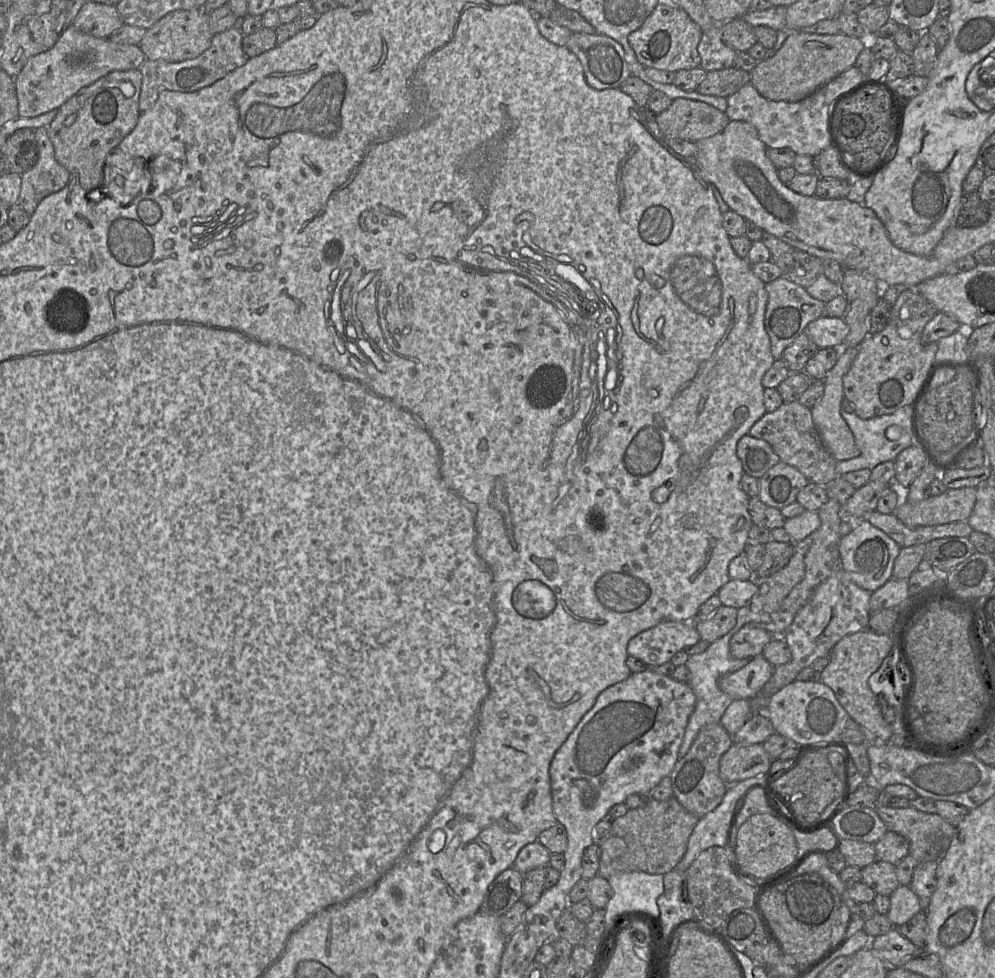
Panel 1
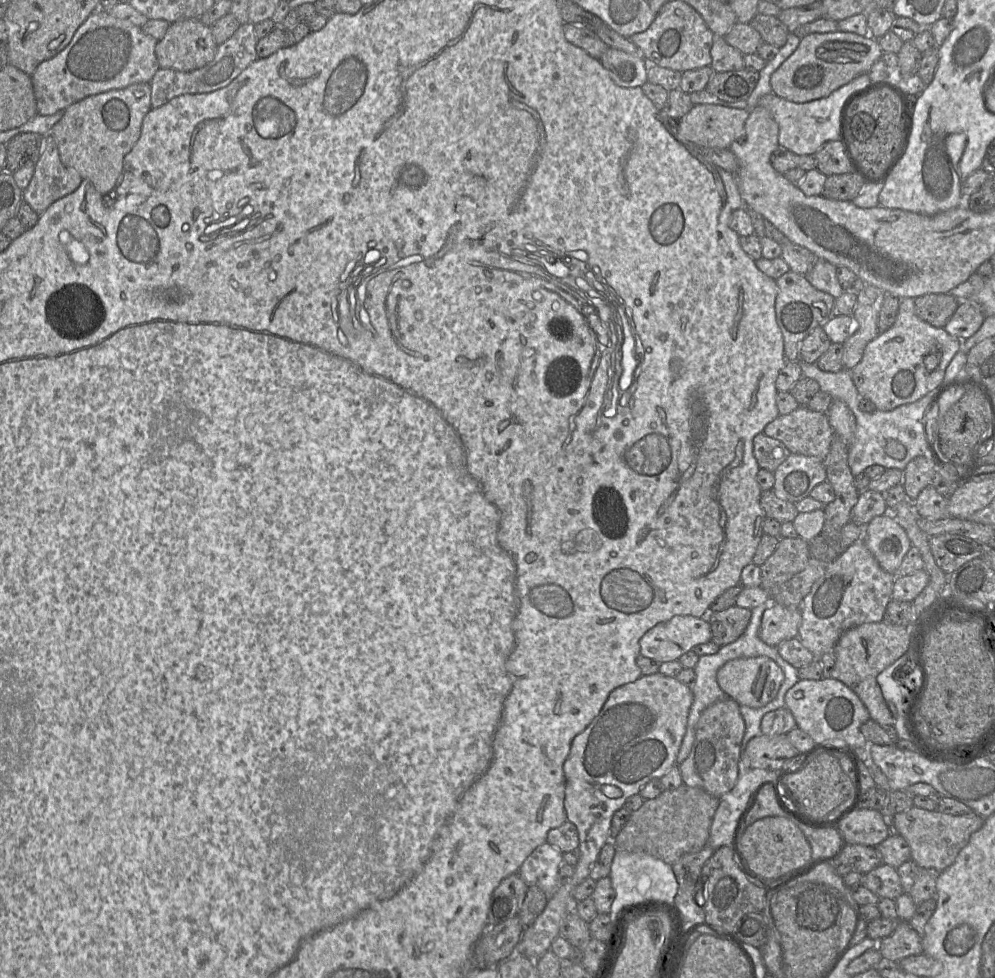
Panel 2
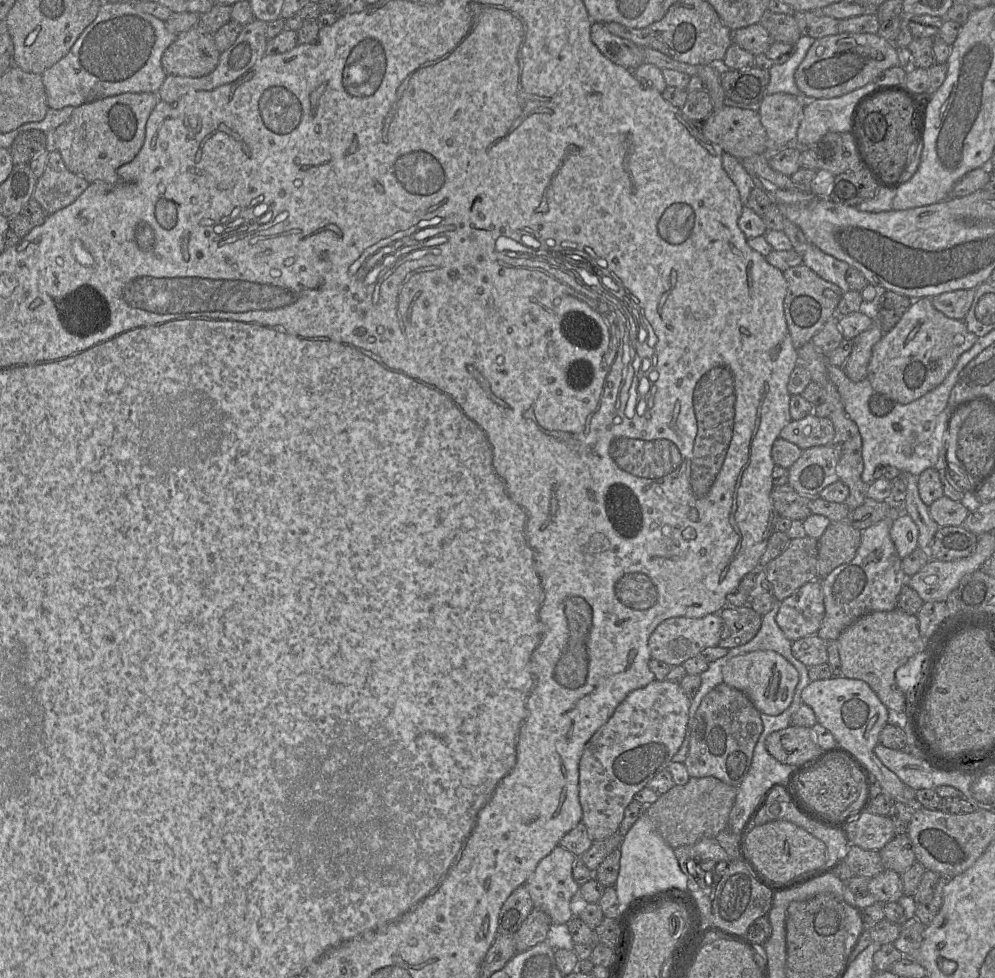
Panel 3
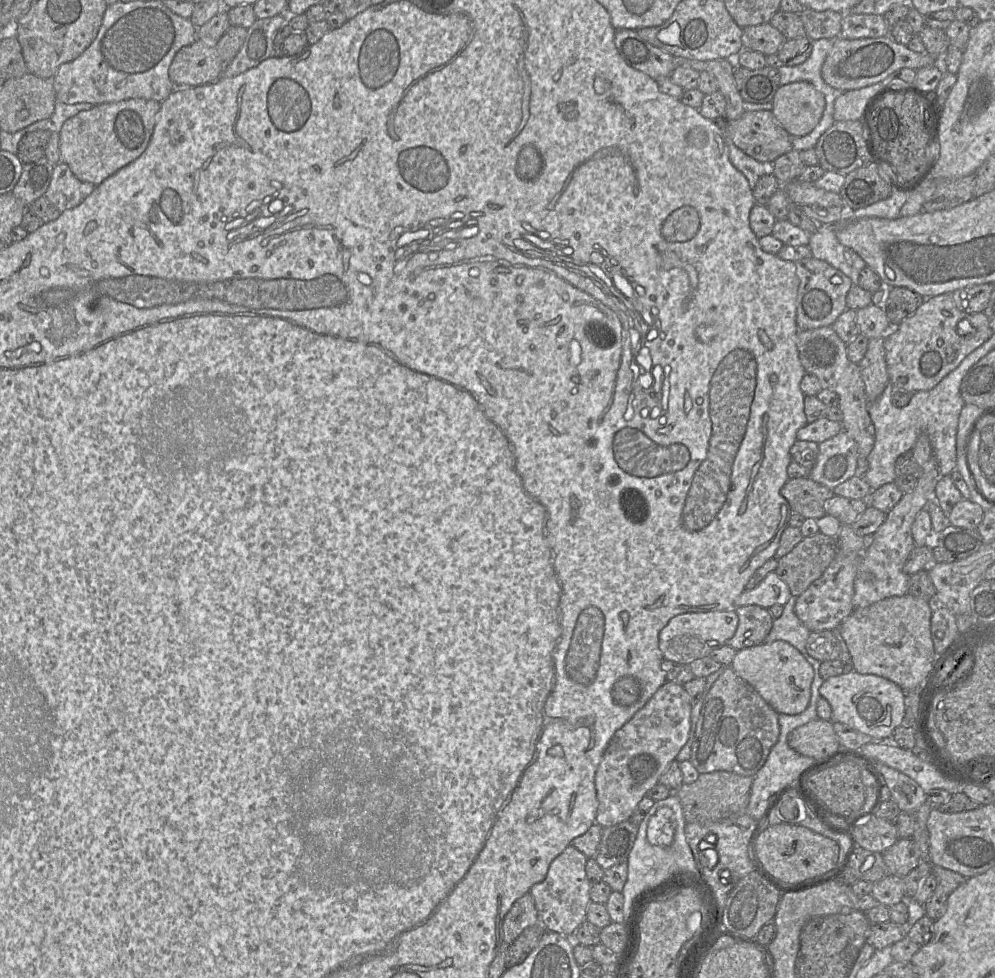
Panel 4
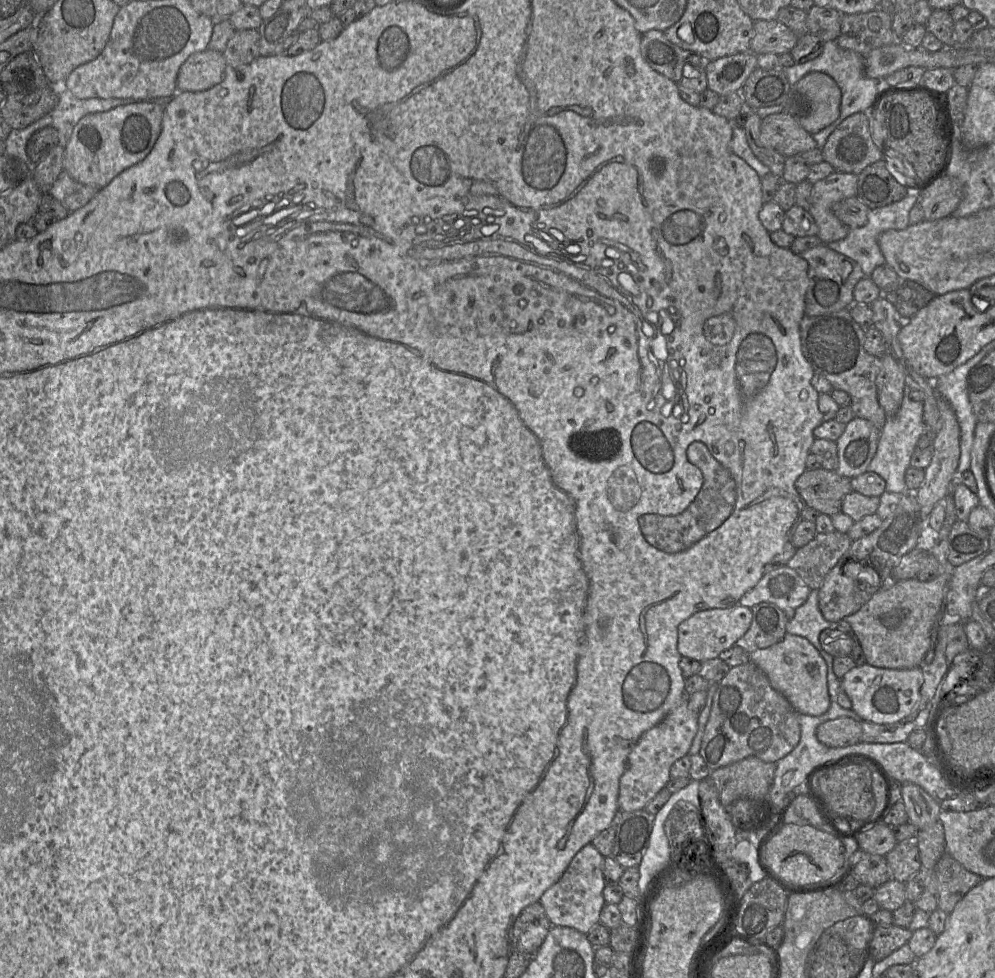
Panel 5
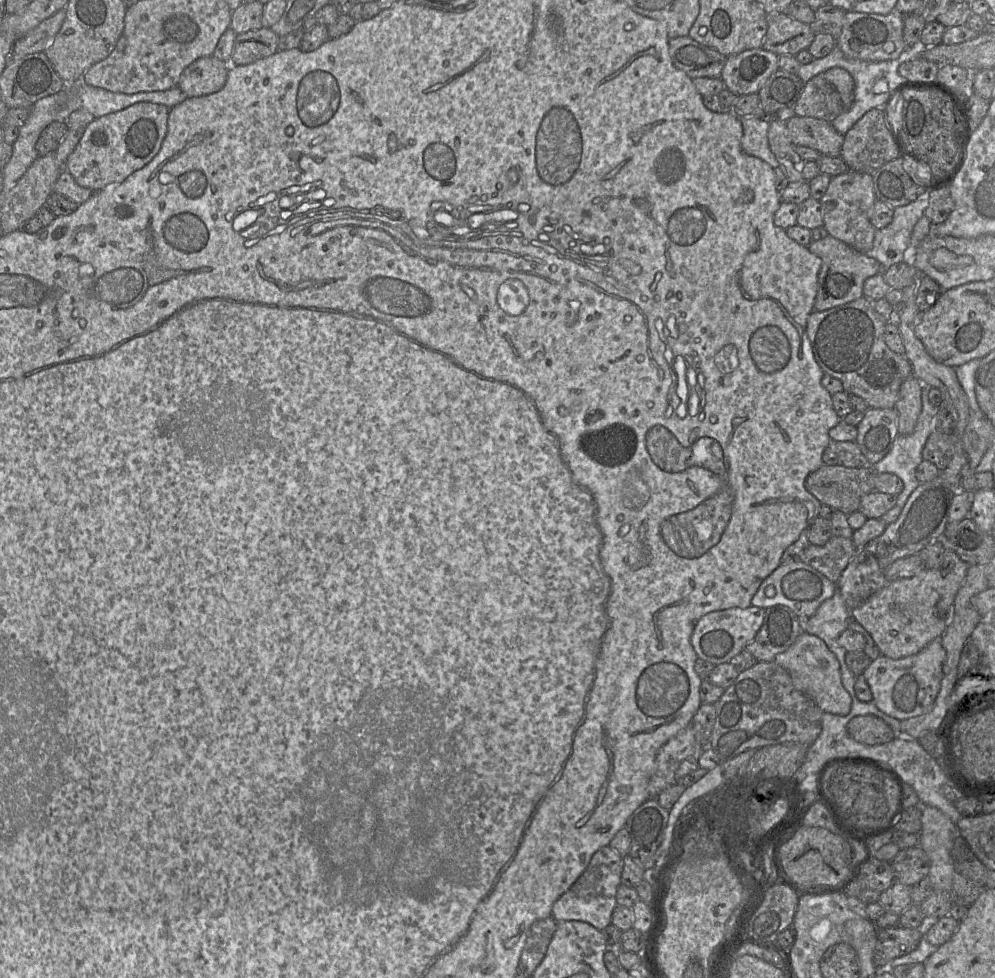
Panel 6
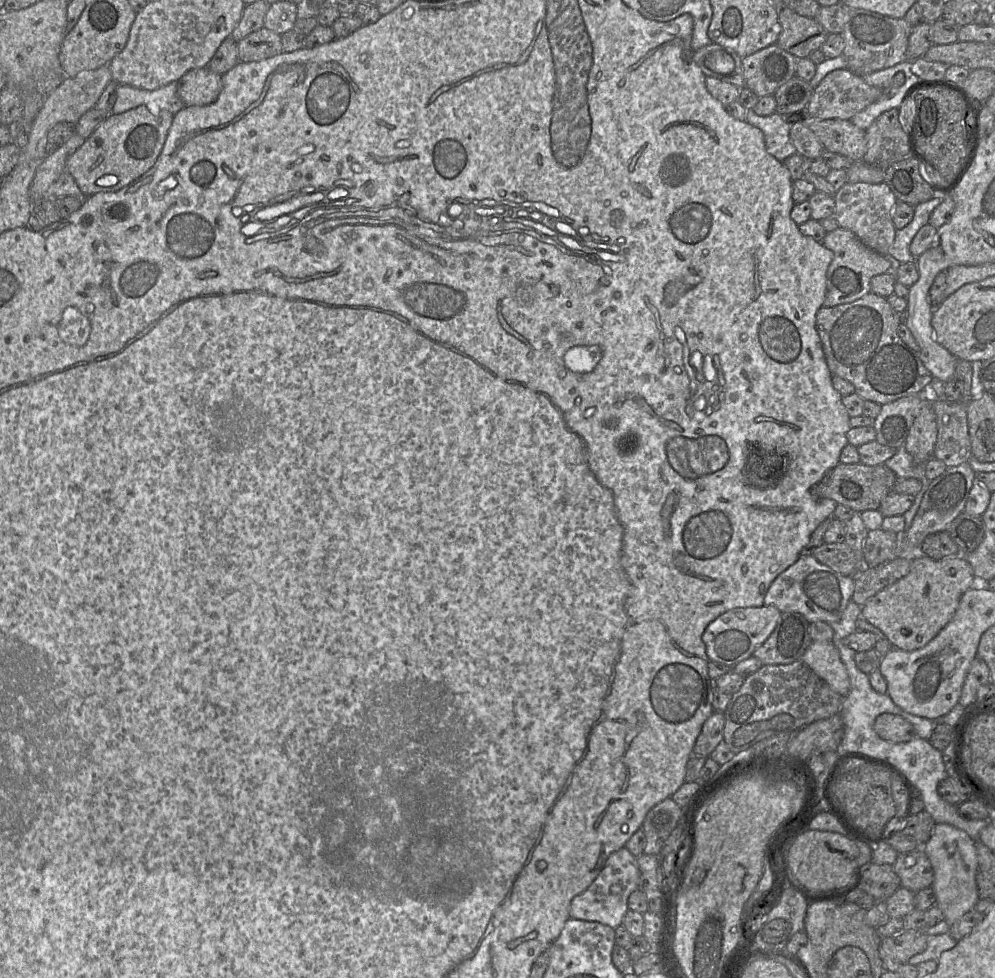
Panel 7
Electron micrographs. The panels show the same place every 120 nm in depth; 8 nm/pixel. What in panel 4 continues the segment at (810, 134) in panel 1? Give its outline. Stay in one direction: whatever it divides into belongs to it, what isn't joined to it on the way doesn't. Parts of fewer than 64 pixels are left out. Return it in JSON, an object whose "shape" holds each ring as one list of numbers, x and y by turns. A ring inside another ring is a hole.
{"shape":[[875,83,856,90,843,92,834,102,834,121,859,120,863,116,873,95,881,86,882,83]]}

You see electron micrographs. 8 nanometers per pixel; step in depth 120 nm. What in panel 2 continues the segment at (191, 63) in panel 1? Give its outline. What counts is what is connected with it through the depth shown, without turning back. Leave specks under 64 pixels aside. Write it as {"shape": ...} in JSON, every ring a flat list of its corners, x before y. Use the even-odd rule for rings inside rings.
{"shape":[[250,22,241,24,228,40,218,46,214,59,204,67,190,72,159,68,150,82,151,107,158,108,183,94,210,93,226,87,258,58,257,42,254,24]]}

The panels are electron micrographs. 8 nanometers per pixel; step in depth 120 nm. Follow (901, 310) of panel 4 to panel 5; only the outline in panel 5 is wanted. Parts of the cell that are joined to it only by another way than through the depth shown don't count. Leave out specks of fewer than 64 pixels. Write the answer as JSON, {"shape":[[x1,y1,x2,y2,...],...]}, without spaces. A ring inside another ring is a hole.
{"shape":[[905,280,899,289,890,292,887,299,895,305,899,317,910,319,935,296,933,292,921,284,912,280]]}

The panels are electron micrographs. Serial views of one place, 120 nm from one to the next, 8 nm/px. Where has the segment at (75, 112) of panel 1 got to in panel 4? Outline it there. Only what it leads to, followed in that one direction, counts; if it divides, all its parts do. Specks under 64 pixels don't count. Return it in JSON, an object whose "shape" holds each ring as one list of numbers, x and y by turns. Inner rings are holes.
{"shape":[[133,98,94,105,89,110,77,113,66,120,59,131,61,162,65,162,80,181,92,183,94,186,100,185,107,178,139,158,145,151,151,139,160,106,161,102,156,100]]}

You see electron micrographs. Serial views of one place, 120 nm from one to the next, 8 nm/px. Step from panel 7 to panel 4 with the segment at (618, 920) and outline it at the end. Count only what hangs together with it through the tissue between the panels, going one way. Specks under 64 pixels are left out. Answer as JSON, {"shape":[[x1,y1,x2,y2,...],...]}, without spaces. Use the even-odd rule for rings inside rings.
{"shape":[[569,845,550,864,545,879,530,889,540,923,547,931,571,935,586,919,587,908,592,902,592,883,585,871,588,858,574,846]]}

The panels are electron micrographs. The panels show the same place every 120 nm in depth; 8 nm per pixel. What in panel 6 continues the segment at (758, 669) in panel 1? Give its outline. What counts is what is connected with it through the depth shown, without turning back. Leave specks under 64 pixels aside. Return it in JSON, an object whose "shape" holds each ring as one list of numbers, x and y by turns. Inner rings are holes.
{"shape":[[803,632,773,662,786,669,795,689,812,698,824,713,846,715,850,711,852,698,841,682,839,661,820,638]]}

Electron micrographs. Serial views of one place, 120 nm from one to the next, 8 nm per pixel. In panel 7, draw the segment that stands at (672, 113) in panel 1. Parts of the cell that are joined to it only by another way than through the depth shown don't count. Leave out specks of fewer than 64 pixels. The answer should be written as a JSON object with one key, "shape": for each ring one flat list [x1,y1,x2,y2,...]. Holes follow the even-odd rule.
{"shape":[[810,120,808,126,825,150,848,157,854,162,862,161,866,153,865,130,850,120]]}

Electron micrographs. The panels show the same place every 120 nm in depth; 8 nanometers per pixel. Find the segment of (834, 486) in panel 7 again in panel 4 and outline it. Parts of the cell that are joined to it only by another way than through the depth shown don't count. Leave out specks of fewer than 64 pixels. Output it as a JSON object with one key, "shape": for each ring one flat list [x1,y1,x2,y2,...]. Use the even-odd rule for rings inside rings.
{"shape":[[808,476,789,478,780,493,787,500,792,513,814,519,825,515,824,504,834,496,832,489]]}

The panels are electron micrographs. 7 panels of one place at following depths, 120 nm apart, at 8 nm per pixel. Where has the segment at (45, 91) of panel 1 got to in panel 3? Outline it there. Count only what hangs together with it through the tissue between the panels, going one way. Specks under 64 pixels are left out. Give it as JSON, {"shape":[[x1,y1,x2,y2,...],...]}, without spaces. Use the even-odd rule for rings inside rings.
{"shape":[[135,2,127,3,103,3,95,20,81,33,76,40,69,53,54,64,49,69,45,70,42,74,43,84,47,94,47,104,51,109,62,109,66,106,78,107,80,105,90,103,96,100,104,99,110,96,115,96,123,93,156,93,163,84,167,74,163,70,161,58,164,51,176,39,178,34,171,33,166,28,164,21,154,17,153,15,142,12,136,8]]}

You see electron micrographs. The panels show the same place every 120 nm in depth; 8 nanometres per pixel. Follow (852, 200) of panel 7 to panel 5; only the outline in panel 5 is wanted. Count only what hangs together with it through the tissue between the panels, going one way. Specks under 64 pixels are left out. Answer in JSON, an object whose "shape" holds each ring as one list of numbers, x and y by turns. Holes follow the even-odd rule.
{"shape":[[834,171,813,184,810,213,818,227,817,236,823,244,841,240,849,232,849,227,841,222,833,212,833,206,857,194,857,175]]}

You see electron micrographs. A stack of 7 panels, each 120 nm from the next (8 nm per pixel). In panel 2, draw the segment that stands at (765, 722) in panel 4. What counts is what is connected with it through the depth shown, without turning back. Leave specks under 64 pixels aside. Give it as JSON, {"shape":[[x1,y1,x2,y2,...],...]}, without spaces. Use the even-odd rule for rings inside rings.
{"shape":[[731,698,717,701,705,708,695,726,695,739,688,757,679,764,683,784,701,788,720,798,730,792,738,779,745,722,740,705]]}

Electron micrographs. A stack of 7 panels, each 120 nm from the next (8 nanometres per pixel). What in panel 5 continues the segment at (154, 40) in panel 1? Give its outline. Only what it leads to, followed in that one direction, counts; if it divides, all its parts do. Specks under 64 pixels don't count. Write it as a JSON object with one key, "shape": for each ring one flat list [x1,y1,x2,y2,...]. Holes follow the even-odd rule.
{"shape":[[206,49,191,54,181,65,177,75,177,92,208,90,225,77,227,63,222,53]]}

